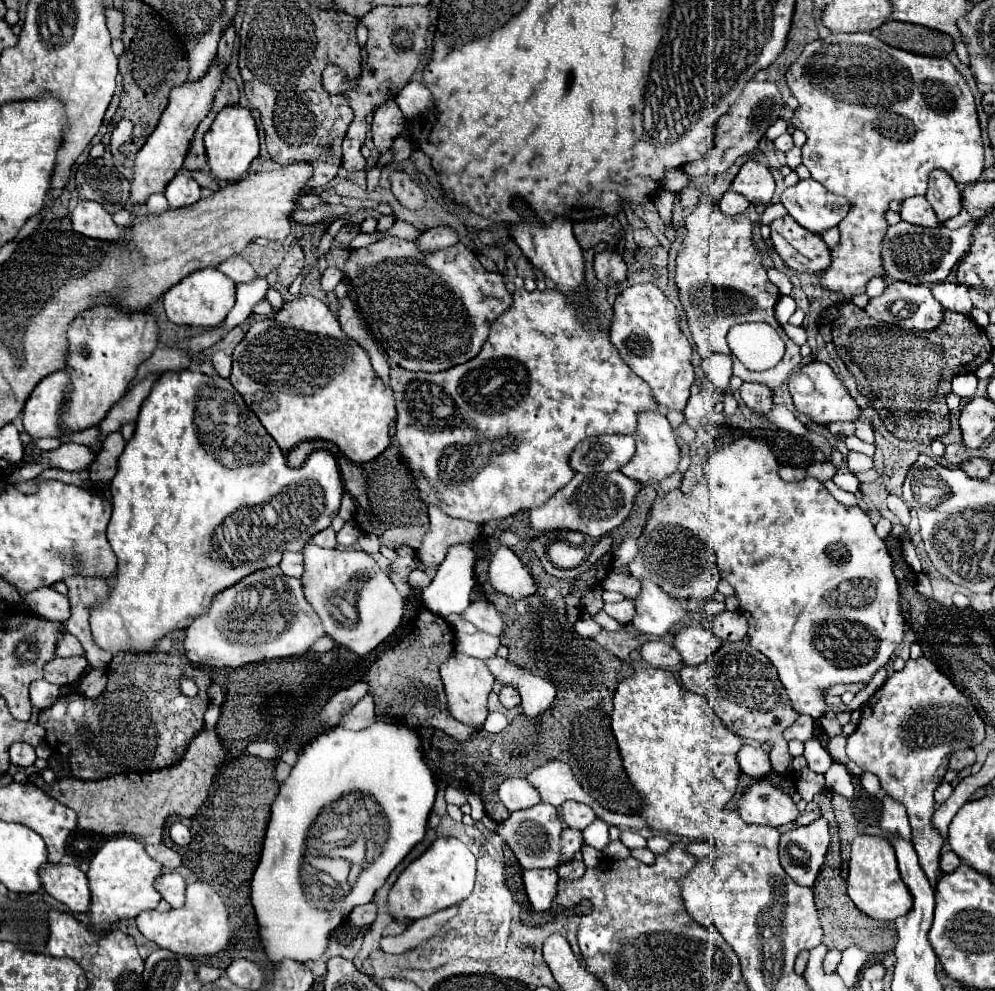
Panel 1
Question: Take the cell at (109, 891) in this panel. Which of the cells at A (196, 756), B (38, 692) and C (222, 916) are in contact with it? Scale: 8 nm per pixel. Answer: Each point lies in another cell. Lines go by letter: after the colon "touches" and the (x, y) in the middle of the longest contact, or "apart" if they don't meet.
A: touches (131, 836)
B: apart
C: touches (143, 911)

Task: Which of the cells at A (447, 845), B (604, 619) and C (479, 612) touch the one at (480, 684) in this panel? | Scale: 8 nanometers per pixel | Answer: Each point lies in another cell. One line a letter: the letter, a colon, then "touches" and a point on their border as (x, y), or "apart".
A: apart
B: apart
C: apart

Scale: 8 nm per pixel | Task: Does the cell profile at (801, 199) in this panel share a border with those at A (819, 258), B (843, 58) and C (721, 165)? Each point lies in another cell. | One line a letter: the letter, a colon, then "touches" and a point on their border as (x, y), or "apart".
A: touches (802, 225)
B: touches (835, 194)
C: apart

